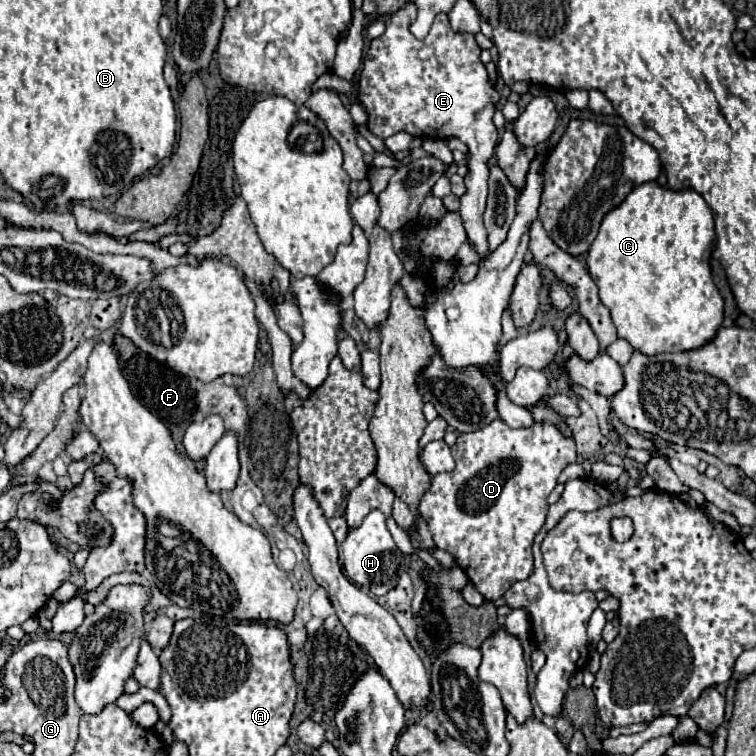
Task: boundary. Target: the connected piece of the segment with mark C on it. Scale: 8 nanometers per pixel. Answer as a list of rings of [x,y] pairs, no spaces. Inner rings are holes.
[[[656,182],[654,184],[642,184],[638,188],[634,188],[634,192],[630,192],[630,196],[614,210],[610,212],[610,216],[606,216],[606,220],[602,222],[602,228],[588,252],[588,270],[594,278],[594,282],[600,288],[600,300],[604,302],[604,306],[610,310],[612,320],[616,324],[618,330],[618,338],[624,338],[634,350],[646,354],[646,356],[656,356],[656,354],[666,354],[666,352],[688,352],[688,350],[696,350],[702,348],[704,344],[708,344],[710,340],[714,340],[714,336],[718,334],[720,326],[722,326],[722,296],[718,292],[718,288],[712,282],[712,274],[710,274],[710,252],[714,248],[714,216],[712,210],[708,208],[708,204],[702,200],[700,194],[692,192],[692,190],[684,190],[684,192],[670,192],[666,188],[660,188]]]

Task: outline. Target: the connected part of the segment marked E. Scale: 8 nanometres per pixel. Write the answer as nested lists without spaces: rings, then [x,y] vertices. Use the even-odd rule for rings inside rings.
[[[408,4],[406,8],[402,8],[402,12],[396,12],[390,18],[390,22],[386,24],[386,32],[380,38],[372,40],[368,54],[364,58],[360,76],[358,76],[358,100],[368,110],[368,116],[370,116],[368,130],[376,134],[378,138],[386,138],[404,130],[420,138],[448,139],[452,136],[468,144],[470,162],[468,162],[468,174],[464,178],[468,190],[466,190],[466,196],[460,198],[460,216],[464,220],[470,244],[482,258],[486,258],[490,252],[486,252],[486,230],[482,224],[482,214],[484,214],[486,196],[488,196],[490,160],[498,144],[498,130],[492,122],[492,114],[498,106],[500,96],[488,80],[486,68],[480,62],[480,48],[472,34],[454,32],[448,24],[448,16],[438,14],[438,18],[434,20],[430,28],[430,34],[424,40],[416,40],[408,30],[410,20],[414,20],[414,16],[416,16],[416,8],[414,4]]]

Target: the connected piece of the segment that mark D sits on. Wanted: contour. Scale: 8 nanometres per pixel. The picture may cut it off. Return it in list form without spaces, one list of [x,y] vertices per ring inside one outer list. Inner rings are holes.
[[[496,418],[480,430],[460,434],[452,446],[452,456],[456,468],[432,476],[432,484],[418,508],[432,532],[436,548],[454,556],[484,600],[496,602],[514,582],[526,580],[532,574],[532,540],[546,520],[548,496],[558,484],[560,472],[576,462],[576,442],[548,422],[534,422],[528,428],[514,430]]]

